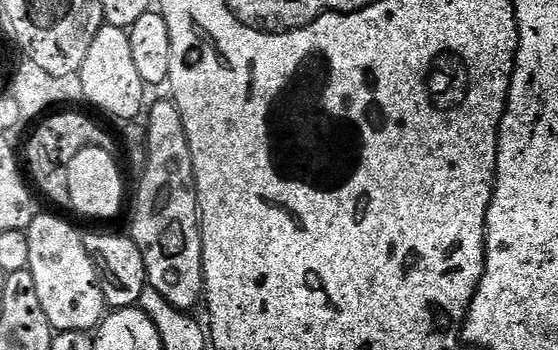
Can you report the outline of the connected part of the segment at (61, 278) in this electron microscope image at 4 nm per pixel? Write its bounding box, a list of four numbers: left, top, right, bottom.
[26,212,106,333]

